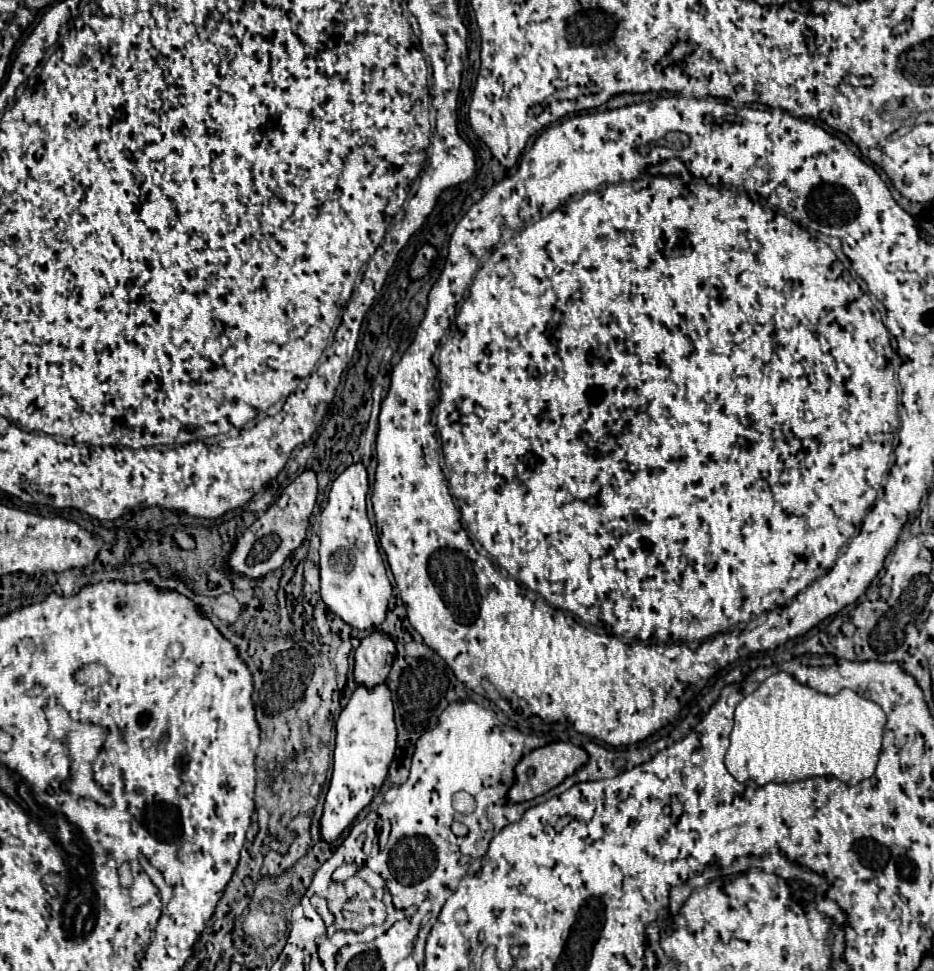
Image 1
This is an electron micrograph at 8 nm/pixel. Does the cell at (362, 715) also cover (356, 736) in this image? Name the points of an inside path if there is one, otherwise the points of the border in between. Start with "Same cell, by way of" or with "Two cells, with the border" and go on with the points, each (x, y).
Same cell, by way of (361, 726)

